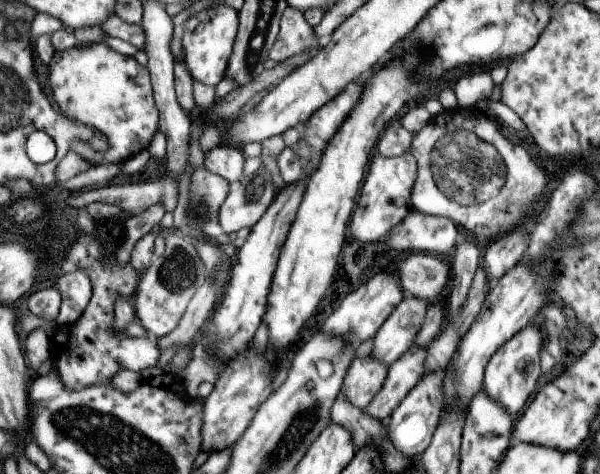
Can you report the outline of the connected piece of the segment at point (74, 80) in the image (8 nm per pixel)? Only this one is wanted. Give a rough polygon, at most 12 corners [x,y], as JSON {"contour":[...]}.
{"contour":[[106,42],[57,52],[61,111],[102,132],[93,165],[148,150],[161,112],[148,65]]}

